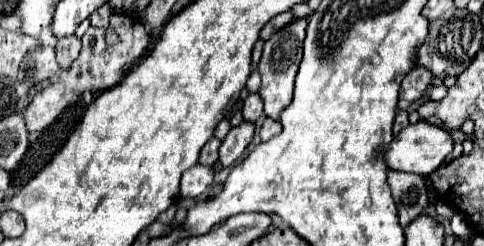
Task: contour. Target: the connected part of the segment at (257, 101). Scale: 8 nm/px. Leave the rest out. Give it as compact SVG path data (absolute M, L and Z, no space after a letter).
M249 94L243 102L243 118L249 122L257 122L263 114L263 98L259 94Z

